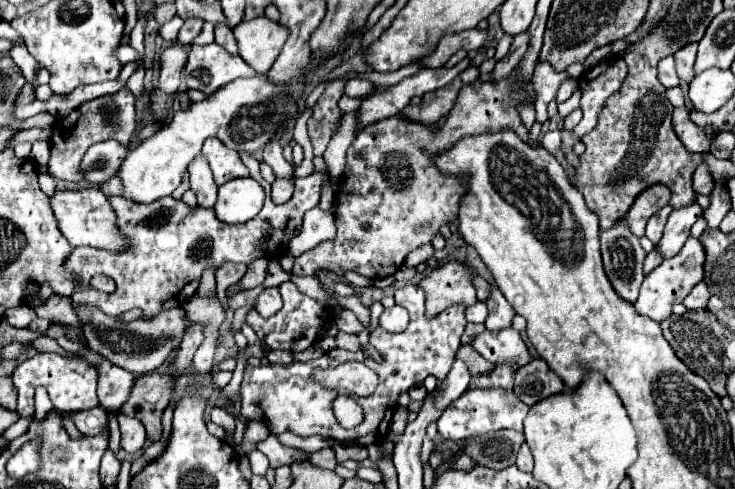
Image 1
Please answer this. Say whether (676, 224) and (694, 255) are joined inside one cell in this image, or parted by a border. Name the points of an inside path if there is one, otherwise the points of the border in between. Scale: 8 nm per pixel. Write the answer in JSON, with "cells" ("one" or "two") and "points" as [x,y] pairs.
{"cells":"two","points":[[664,260],[677,255],[687,242],[687,239],[690,238]]}

